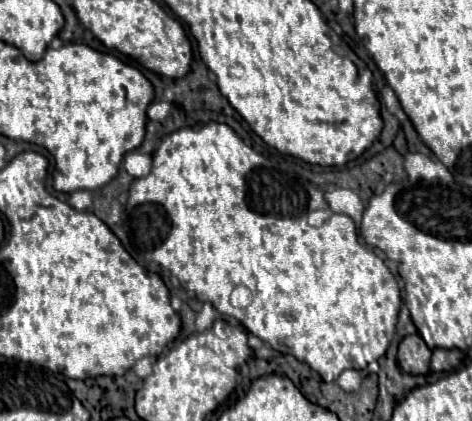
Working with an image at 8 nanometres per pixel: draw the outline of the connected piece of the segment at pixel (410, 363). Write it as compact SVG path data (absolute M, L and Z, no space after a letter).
M419 334L405 336L399 344L399 366L407 374L427 374L429 372L431 350Z

